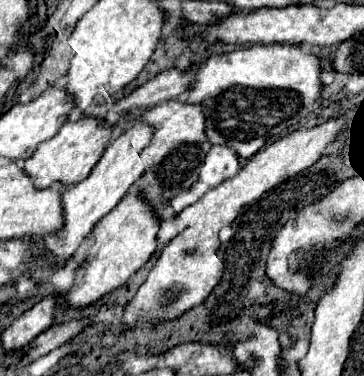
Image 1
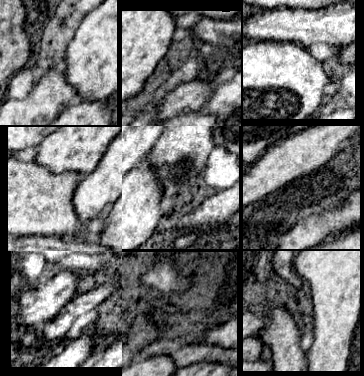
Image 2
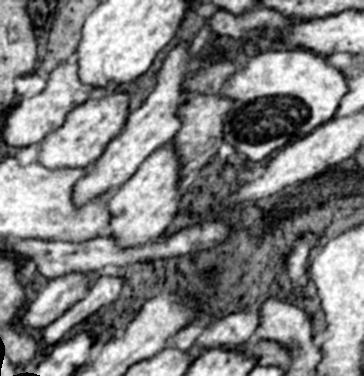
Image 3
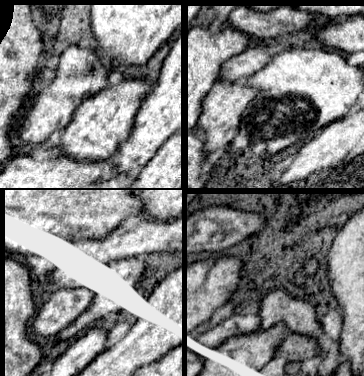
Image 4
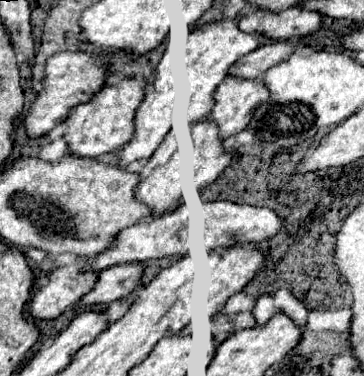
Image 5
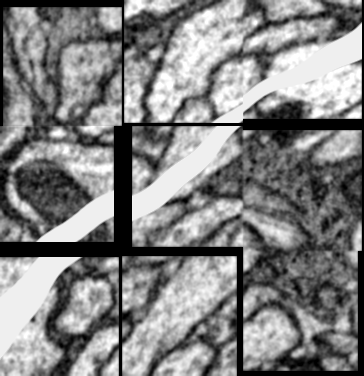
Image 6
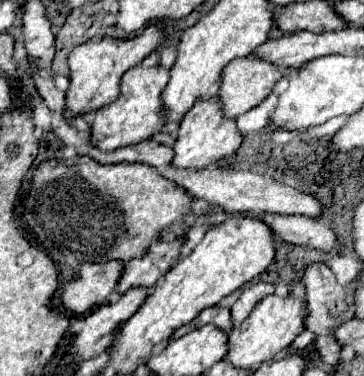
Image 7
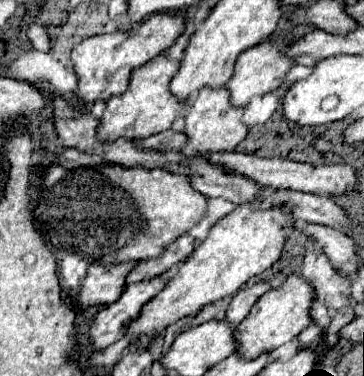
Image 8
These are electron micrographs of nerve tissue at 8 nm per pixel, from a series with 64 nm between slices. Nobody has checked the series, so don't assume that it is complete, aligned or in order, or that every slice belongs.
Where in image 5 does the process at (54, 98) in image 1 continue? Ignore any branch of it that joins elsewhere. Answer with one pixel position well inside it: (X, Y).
(74, 76)

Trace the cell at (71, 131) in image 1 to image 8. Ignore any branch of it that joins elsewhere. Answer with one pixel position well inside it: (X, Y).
(148, 107)

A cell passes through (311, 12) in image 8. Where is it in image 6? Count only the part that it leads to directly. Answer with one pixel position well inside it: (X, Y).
(303, 2)

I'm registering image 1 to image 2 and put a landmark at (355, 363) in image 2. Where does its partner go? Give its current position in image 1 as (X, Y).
(356, 362)

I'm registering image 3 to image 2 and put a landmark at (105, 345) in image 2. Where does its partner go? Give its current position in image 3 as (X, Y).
(95, 355)

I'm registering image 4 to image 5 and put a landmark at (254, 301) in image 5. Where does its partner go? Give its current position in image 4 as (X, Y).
(251, 302)

